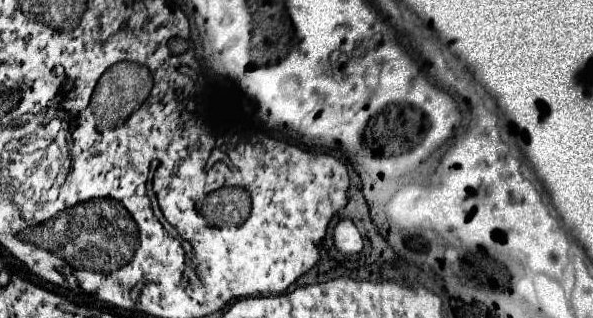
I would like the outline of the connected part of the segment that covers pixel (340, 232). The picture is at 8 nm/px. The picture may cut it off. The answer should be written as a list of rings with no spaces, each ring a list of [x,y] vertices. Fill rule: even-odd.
[[[341,219],[337,223],[333,239],[335,239],[335,247],[341,253],[359,253],[363,249],[363,239],[361,239],[357,227],[353,225],[353,221],[349,221],[349,219]]]

